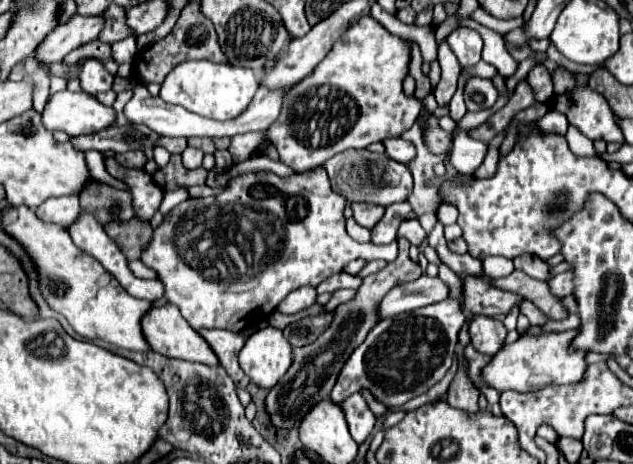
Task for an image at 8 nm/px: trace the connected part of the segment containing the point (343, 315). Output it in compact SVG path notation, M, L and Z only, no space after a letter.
M396 237L396 241L398 241L398 257L392 263L388 263L386 267L382 267L378 273L368 275L362 281L362 285L356 289L354 299L350 299L334 309L334 319L332 319L330 327L314 343L294 349L294 361L292 361L290 369L286 371L282 381L270 389L270 393L264 401L272 427L290 429L292 425L298 425L302 421L302 417L314 405L318 405L318 401L324 401L330 397L330 389L334 387L334 381L338 379L342 365L348 361L350 353L366 339L366 333L370 333L370 329L380 321L378 305L384 299L384 295L390 289L394 289L396 285L414 281L422 275L420 265L412 263L408 257L408 247L410 247L408 239Z

